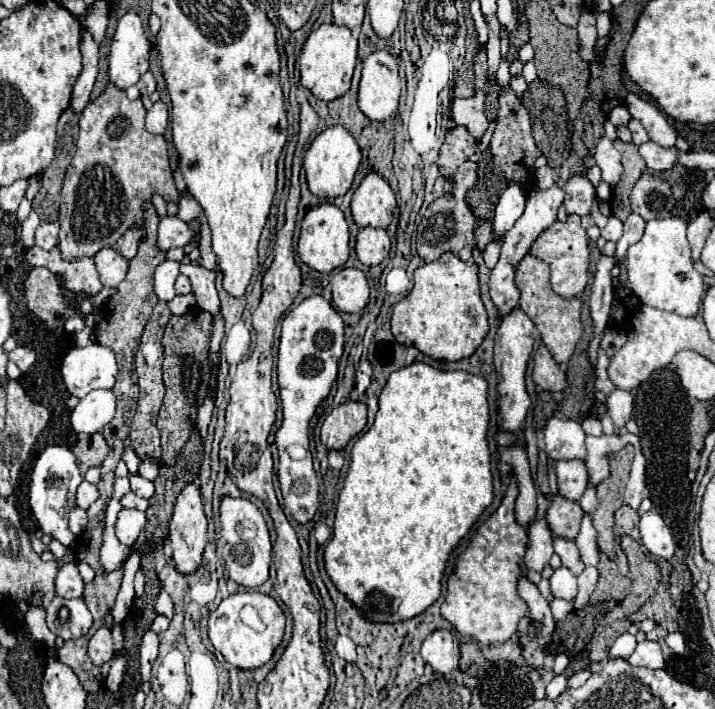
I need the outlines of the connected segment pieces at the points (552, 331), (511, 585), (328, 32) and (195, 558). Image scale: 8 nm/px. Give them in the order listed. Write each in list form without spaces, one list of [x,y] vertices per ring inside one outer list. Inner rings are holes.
[[[525,255],[523,261],[519,263],[517,275],[515,275],[515,285],[521,291],[519,307],[533,319],[535,327],[539,325],[539,335],[541,335],[543,343],[547,345],[547,349],[551,351],[553,359],[557,363],[565,365],[571,359],[577,341],[581,339],[581,323],[579,323],[581,301],[563,299],[557,293],[553,293],[551,283],[549,283],[549,265],[531,255]]]
[[[511,481],[499,509],[477,529],[477,535],[461,553],[455,573],[447,581],[447,597],[441,605],[441,615],[449,619],[461,635],[473,637],[481,645],[497,645],[511,639],[519,619],[527,613],[527,605],[515,589],[527,543],[527,529],[517,525],[513,517],[515,497],[517,487],[515,481]]]
[[[323,23],[311,31],[311,35],[303,45],[299,57],[301,85],[307,87],[317,99],[333,101],[349,91],[355,61],[357,61],[357,39],[353,37],[351,29],[337,27],[335,23]]]
[[[195,483],[187,485],[177,497],[169,523],[169,539],[175,569],[179,573],[193,573],[201,565],[203,549],[207,545],[207,519]]]

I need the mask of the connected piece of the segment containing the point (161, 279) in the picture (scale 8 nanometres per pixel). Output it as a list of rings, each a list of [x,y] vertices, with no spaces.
[[[163,261],[155,269],[155,293],[163,301],[171,301],[175,297],[175,279],[179,275],[179,263],[177,261]]]

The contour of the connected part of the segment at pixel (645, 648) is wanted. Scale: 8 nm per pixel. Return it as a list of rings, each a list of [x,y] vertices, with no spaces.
[[[643,641],[637,643],[633,655],[627,659],[633,667],[647,667],[647,669],[663,669],[665,661],[661,655],[661,647],[657,641]]]

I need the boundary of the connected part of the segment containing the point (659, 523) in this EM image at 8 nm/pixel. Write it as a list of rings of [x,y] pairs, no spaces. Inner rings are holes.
[[[657,513],[641,515],[639,529],[641,529],[641,541],[653,557],[657,557],[657,559],[673,557],[675,541],[673,541],[671,529],[665,525],[661,515],[657,515]]]

